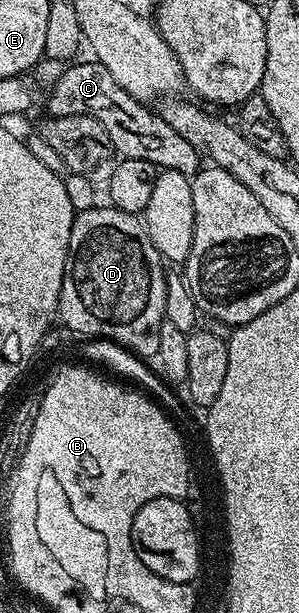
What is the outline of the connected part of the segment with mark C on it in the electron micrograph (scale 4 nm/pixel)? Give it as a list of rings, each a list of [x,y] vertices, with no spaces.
[[[94,59],[78,62],[65,66],[68,68],[61,73],[50,93],[46,107],[48,109],[47,114],[51,118],[56,116],[90,116],[104,127],[105,132],[109,135],[110,146],[117,156],[148,161],[156,168],[178,171],[189,177],[198,174],[202,167],[201,155],[193,145],[180,136],[180,133],[176,132],[176,129],[172,128],[172,125],[168,125],[164,121],[161,114],[155,110],[154,112],[150,111],[151,108],[147,104],[139,102],[126,90],[121,89],[112,73],[109,73],[102,63]]]

